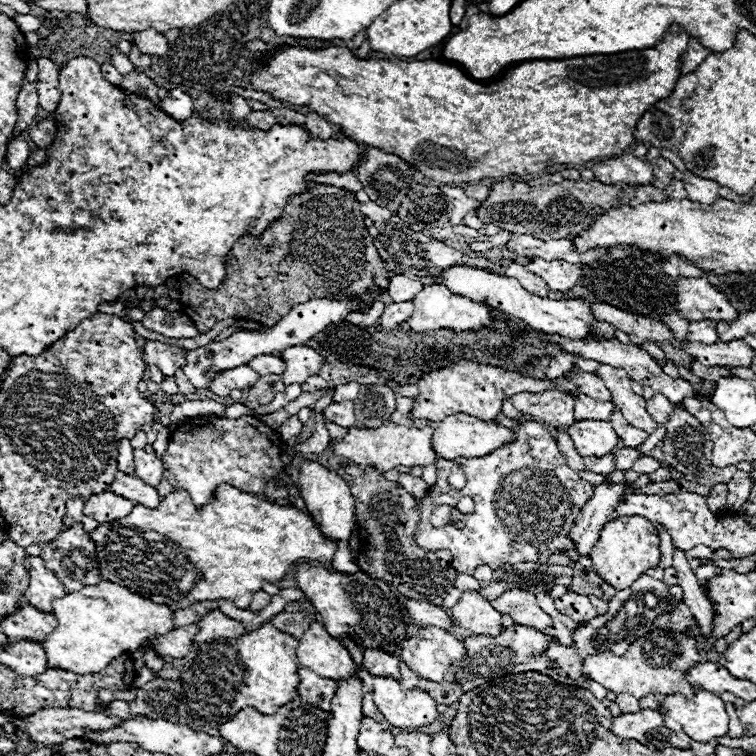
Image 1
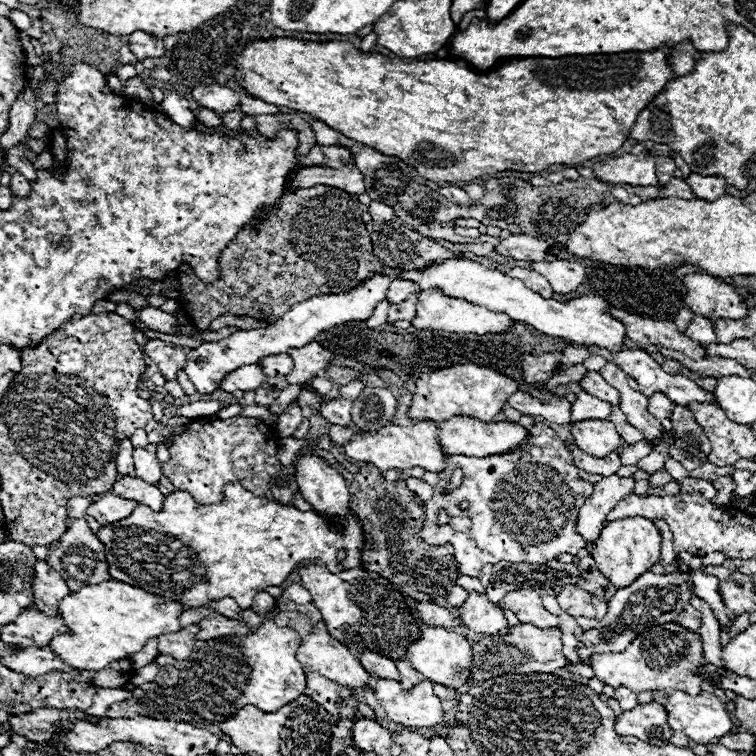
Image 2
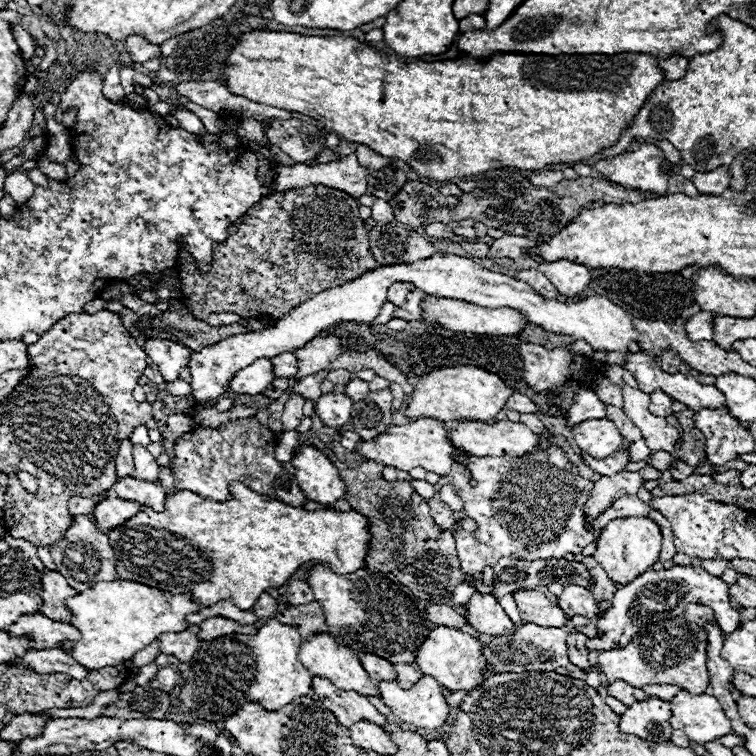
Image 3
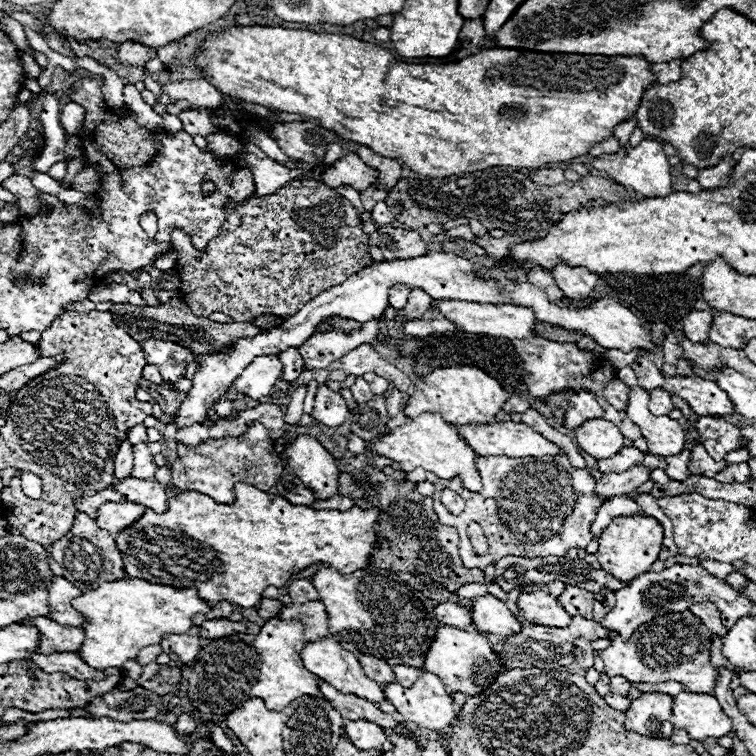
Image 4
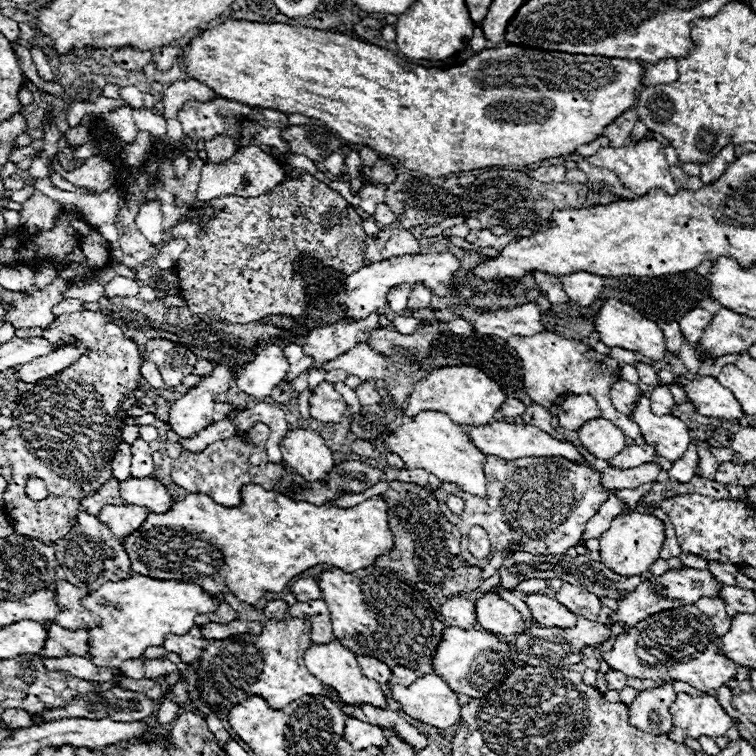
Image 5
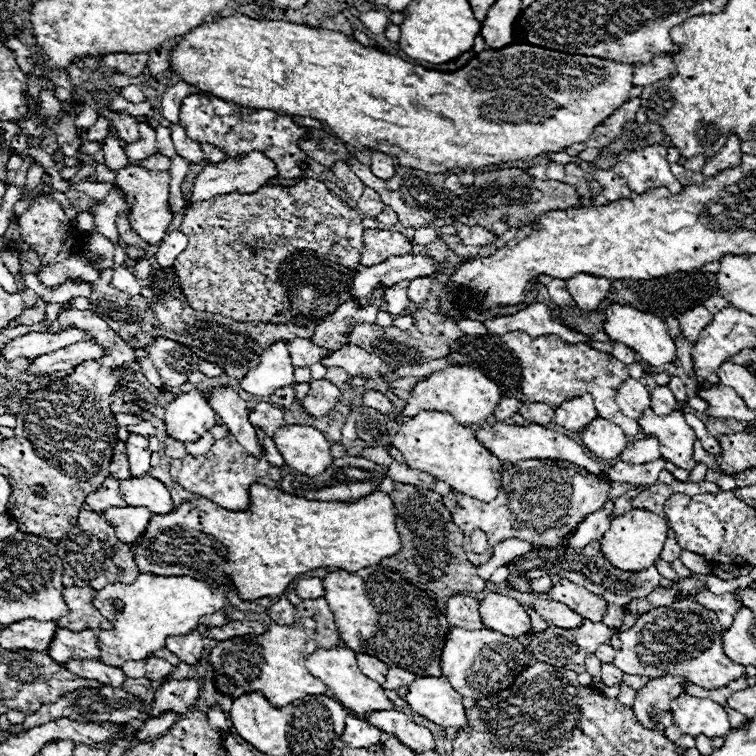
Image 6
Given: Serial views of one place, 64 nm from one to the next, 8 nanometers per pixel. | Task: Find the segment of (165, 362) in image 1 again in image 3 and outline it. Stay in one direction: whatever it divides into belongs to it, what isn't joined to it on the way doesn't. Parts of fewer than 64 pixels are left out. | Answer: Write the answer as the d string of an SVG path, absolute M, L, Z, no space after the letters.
M148 338L142 348L148 354L150 362L158 366L166 382L174 382L180 376L180 370L188 366L192 356L190 348L170 340L158 340L158 338Z

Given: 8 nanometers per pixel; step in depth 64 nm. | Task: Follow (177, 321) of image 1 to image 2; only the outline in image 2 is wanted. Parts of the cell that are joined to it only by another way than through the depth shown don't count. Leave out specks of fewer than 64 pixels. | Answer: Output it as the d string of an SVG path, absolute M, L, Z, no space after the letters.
M146 306L142 310L134 310L136 312L136 318L142 320L150 330L158 330L158 332L164 332L164 334L172 334L174 332L174 326L176 326L176 318L160 308L154 308L154 306Z

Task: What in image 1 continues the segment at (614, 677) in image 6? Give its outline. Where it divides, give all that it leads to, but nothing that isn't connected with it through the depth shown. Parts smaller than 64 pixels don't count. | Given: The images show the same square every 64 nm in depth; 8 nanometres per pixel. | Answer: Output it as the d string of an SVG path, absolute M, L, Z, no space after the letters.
M616 694L616 702L622 712L638 712L640 710L638 698L634 698L632 694Z

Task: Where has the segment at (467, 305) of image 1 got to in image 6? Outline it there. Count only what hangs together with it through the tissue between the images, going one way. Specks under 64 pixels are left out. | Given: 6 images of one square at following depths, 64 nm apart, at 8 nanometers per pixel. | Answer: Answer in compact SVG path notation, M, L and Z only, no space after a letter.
M530 304L528 308L512 314L512 316L498 316L494 320L484 322L490 334L506 334L506 332L526 332L532 338L556 334L566 344L584 342L598 352L612 352L612 342L598 342L590 340L588 336L580 334L576 328L570 328L564 320L554 318L552 310L546 304Z

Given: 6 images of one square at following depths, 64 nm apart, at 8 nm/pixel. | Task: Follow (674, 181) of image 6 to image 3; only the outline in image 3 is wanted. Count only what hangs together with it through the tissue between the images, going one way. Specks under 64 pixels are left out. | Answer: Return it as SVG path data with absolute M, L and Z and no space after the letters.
M642 144L636 152L624 152L610 160L598 160L594 168L624 188L654 192L658 196L668 194L668 174L662 172L664 154L654 144Z

